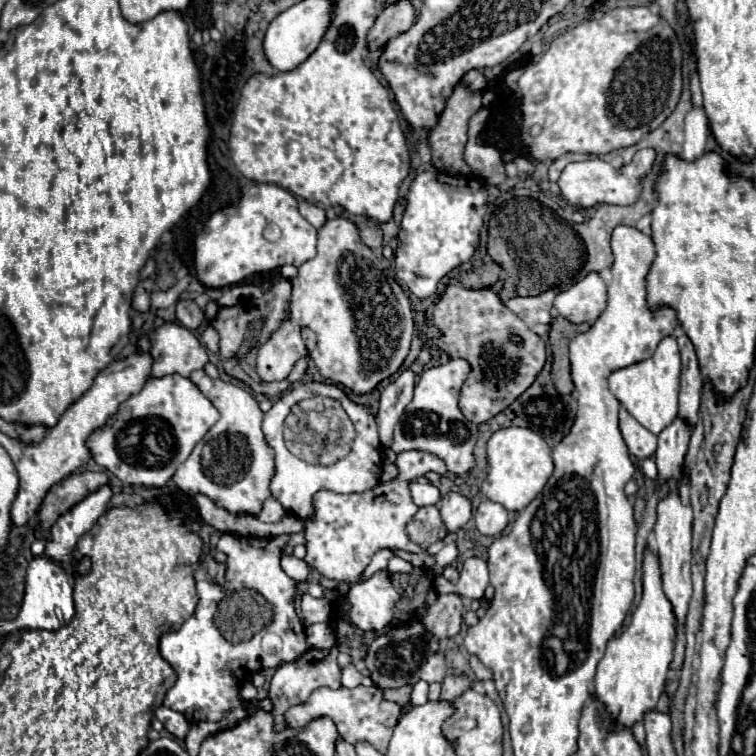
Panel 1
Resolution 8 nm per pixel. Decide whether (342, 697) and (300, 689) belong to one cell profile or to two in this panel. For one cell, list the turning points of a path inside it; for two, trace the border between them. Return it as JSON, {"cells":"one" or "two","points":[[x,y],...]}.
{"cells":"two","points":[[286,729],[284,725],[284,711],[287,711],[288,707],[305,702],[311,695],[311,692],[317,688],[329,687],[337,689],[342,686]]}

